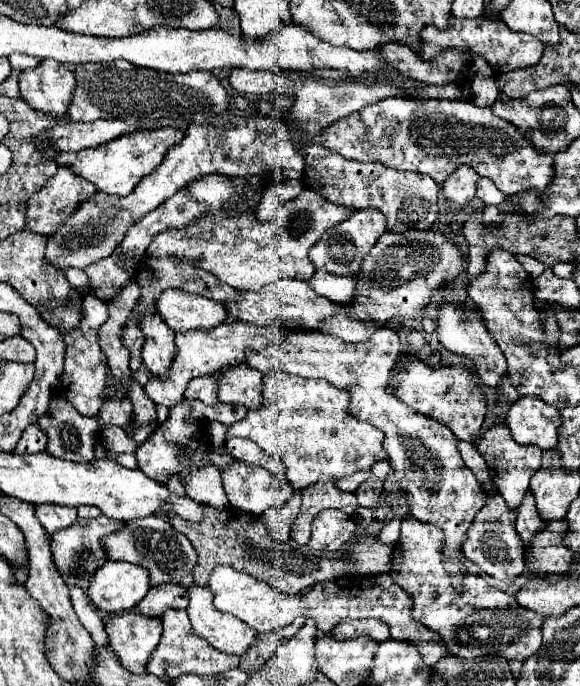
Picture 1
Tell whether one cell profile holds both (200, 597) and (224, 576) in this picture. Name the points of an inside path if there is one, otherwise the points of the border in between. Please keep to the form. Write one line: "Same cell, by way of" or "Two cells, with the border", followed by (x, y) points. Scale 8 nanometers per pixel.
Two cells, with the border (209, 587), (214, 596), (213, 606), (219, 612), (236, 616), (258, 633)

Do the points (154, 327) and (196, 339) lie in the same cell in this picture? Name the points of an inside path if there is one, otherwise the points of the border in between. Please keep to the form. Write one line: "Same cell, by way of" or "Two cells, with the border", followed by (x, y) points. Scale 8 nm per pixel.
Two cells, with the border (150, 375), (164, 378), (165, 374), (168, 373), (169, 366), (176, 354), (174, 341), (176, 333)

